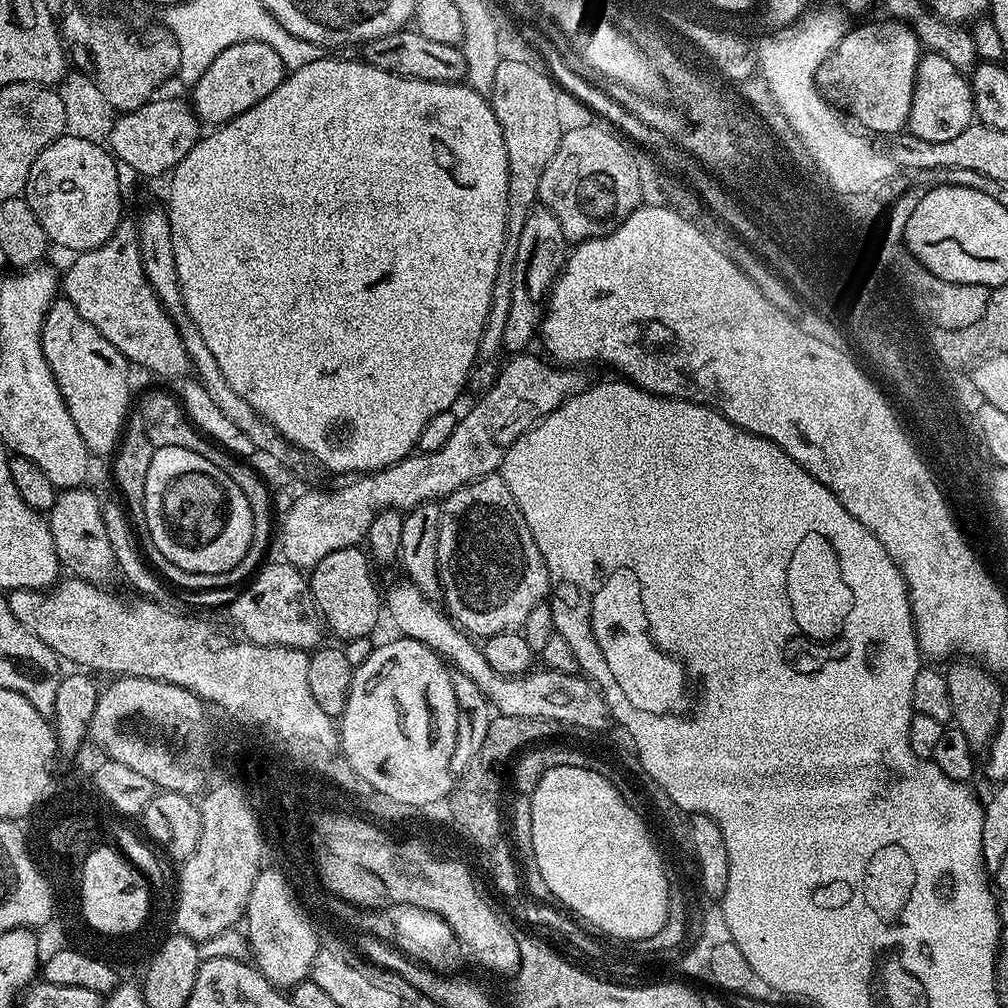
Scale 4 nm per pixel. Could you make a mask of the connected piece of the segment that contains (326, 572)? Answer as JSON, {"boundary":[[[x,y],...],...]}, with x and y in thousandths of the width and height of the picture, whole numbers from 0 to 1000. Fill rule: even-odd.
{"boundary":[[[360,543],[344,544],[343,546],[331,546],[331,550],[323,550],[319,558],[315,558],[308,564],[308,578],[312,597],[315,601],[318,611],[321,612],[321,618],[324,626],[334,631],[334,636],[344,637],[349,634],[368,632],[373,623],[373,618],[379,611],[379,587],[373,584],[373,575],[369,572],[370,561],[367,559],[367,552]]]}

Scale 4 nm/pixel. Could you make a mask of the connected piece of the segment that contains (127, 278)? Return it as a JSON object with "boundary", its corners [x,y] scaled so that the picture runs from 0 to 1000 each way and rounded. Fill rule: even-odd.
{"boundary":[[[120,217],[113,232],[101,243],[89,250],[80,250],[67,266],[67,271],[62,274],[62,294],[68,298],[117,347],[123,352],[128,362],[143,364],[152,374],[188,372],[188,358],[185,351],[185,343],[181,343],[181,335],[167,314],[167,310],[161,300],[153,292],[145,272],[141,268],[141,252],[135,231],[136,223]]]}

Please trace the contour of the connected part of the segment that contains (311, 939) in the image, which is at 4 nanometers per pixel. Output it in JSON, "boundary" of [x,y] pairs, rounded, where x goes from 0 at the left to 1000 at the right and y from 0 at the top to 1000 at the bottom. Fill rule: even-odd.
{"boundary":[[[263,860],[255,866],[246,892],[245,917],[249,951],[268,975],[279,982],[289,982],[309,969],[315,939],[313,925],[310,922],[312,913],[295,893],[295,882],[278,861]]]}

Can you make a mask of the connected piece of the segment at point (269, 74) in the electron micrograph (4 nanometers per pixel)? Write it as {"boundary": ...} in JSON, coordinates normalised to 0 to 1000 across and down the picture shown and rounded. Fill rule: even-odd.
{"boundary":[[[236,42],[220,50],[220,54],[216,54],[216,58],[208,62],[208,69],[204,69],[204,73],[200,73],[200,77],[189,84],[188,102],[203,124],[224,123],[236,113],[248,109],[248,105],[260,101],[264,93],[272,93],[283,74],[282,60],[275,52],[268,50],[264,42]]]}

